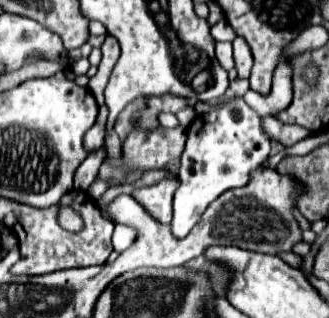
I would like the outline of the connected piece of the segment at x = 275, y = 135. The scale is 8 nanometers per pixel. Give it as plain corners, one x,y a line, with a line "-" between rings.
265,116
263,118
263,128
267,128
271,132
271,138
281,142
285,148
297,144
299,140
303,140
305,136
309,136
311,132
301,128
301,126
291,126
291,124
283,124
279,122
277,118
271,118
271,116

